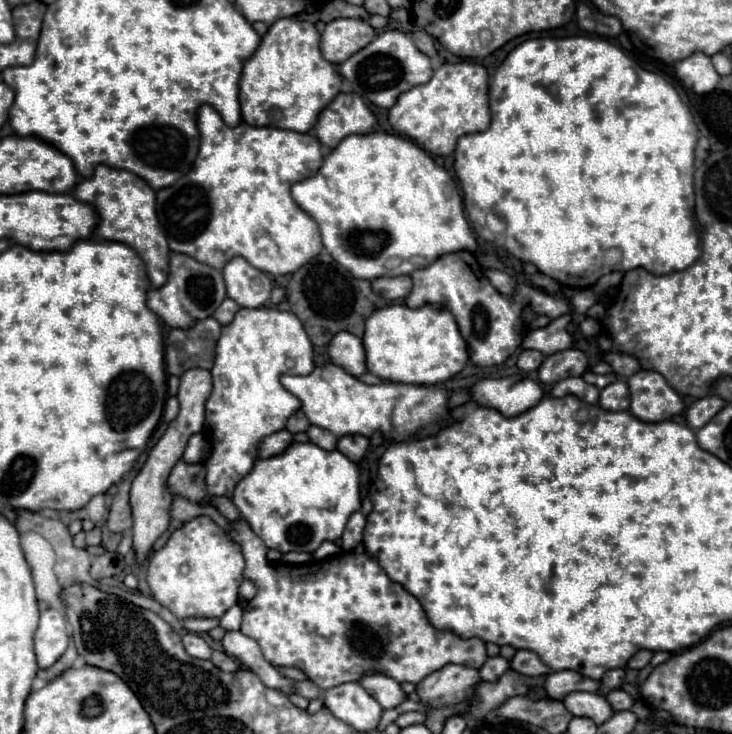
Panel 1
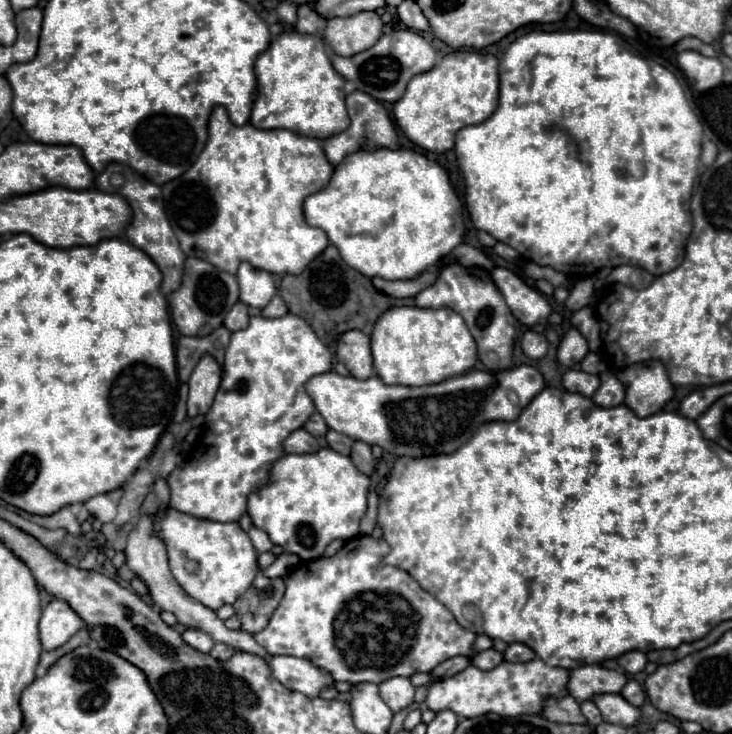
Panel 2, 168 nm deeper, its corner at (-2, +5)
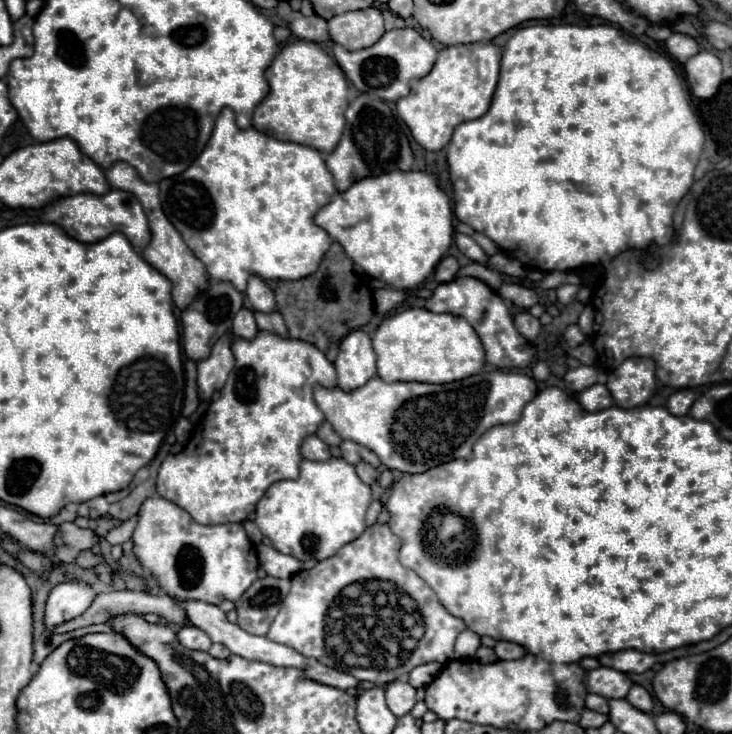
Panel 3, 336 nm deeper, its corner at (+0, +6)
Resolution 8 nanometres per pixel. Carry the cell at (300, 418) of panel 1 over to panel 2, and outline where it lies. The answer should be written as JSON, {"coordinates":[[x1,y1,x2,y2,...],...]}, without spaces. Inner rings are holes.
{"coordinates":[[313,413,313,415,311,415,311,419,307,421,305,429,307,429,313,437,325,437,325,433,329,431,329,427,327,427,325,419,323,419,319,413]]}

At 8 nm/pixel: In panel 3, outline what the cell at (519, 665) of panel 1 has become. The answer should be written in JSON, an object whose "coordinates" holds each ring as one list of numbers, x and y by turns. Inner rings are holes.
{"coordinates":[[499,640,497,646,495,646,495,654,497,654,499,660,519,660,527,652,525,652,523,646,519,646,515,642,503,642,503,640]]}

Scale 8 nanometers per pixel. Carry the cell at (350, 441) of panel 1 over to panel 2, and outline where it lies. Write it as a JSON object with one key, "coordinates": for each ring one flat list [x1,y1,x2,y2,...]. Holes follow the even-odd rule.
{"coordinates":[[355,441,353,451,351,451,351,461,357,465,357,469,365,475,371,475,375,469,375,459,371,455,371,447,367,443]]}

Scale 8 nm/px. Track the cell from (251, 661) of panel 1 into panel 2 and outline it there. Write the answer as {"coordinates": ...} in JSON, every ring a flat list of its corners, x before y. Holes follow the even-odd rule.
{"coordinates":[[277,655,277,657,271,657,267,661,273,669,275,679,279,679,285,687,307,695,309,699,319,697,319,693,323,689,329,689,335,683,331,673,317,669,309,659]]}

